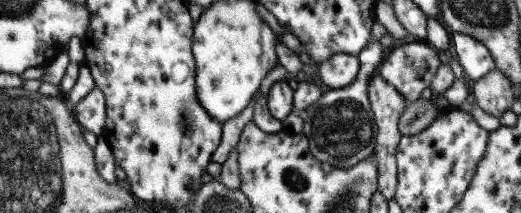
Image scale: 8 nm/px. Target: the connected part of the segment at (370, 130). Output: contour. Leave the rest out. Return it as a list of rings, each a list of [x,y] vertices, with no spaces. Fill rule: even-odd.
[[[376,41],[368,43],[356,56],[359,67],[354,80],[342,88],[329,89],[302,110],[304,124],[301,134],[307,138],[308,150],[316,160],[334,168],[350,168],[373,154],[377,127],[367,97],[367,84],[372,70],[376,70],[387,50]]]

